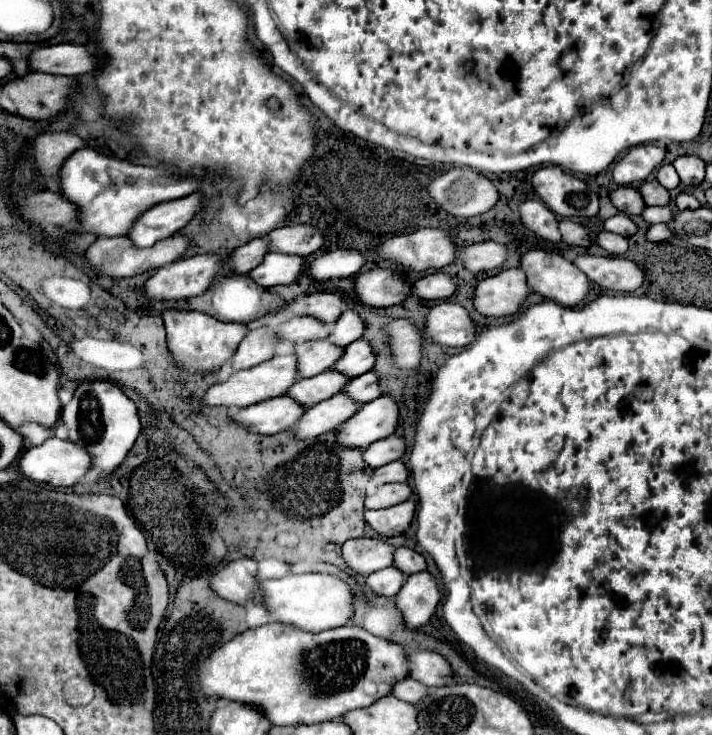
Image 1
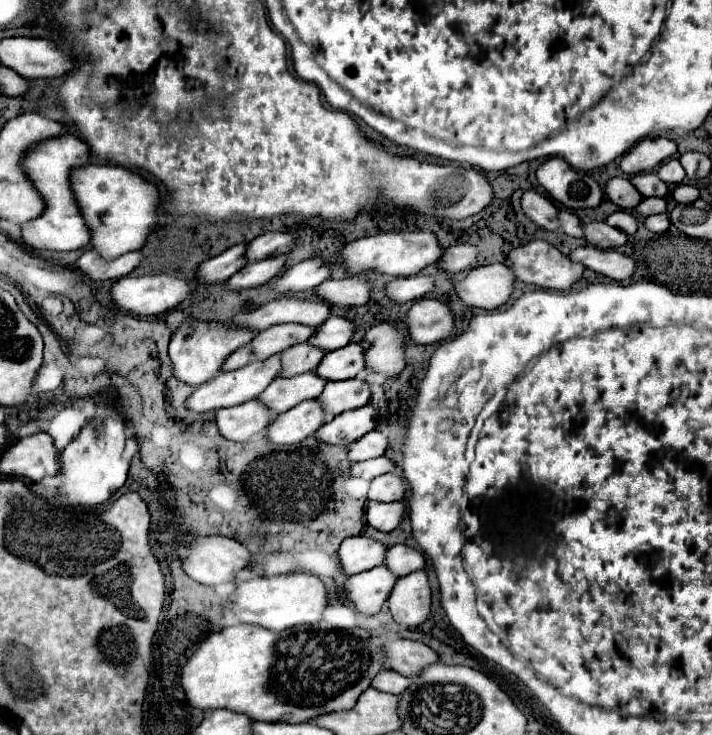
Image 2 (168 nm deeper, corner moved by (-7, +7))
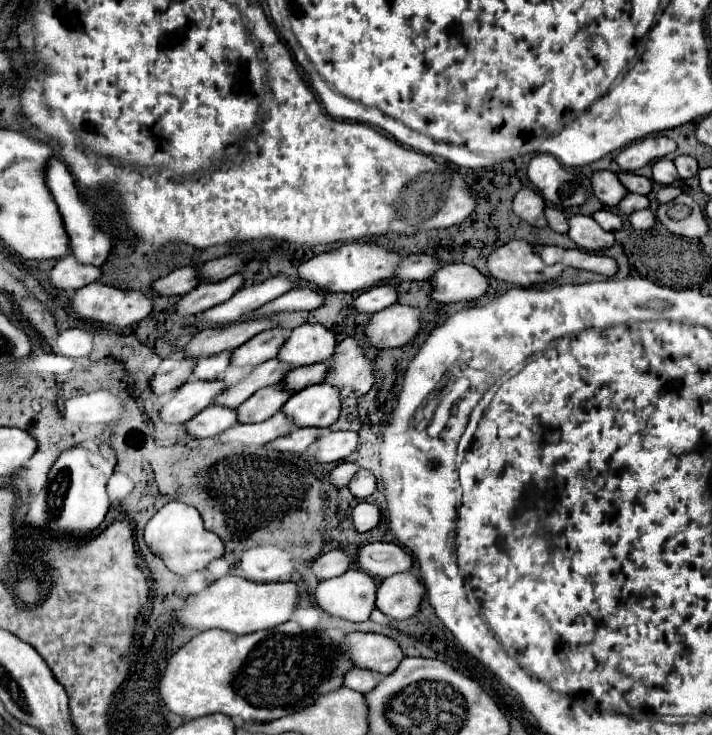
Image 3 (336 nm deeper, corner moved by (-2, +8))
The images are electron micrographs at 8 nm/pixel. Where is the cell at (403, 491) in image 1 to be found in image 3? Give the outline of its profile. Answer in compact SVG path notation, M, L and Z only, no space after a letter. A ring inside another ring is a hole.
M360 470L356 478L352 478L348 488L356 498L368 498L376 492L376 478L370 470Z

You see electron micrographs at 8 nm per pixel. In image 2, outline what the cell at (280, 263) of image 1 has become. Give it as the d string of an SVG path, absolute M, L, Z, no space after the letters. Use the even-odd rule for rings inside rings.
M273 257L265 261L247 263L225 283L225 287L239 291L239 289L251 289L251 287L265 285L279 275L279 271L283 269L283 261L285 261L283 257Z

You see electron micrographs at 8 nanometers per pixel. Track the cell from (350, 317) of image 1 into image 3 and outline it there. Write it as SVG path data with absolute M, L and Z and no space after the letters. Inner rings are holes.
M302 324L284 342L278 358L292 366L316 364L334 356L336 336L322 324Z

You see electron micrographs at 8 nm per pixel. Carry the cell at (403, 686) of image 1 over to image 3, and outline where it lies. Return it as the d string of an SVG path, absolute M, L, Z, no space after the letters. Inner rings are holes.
M352 668L346 676L344 676L344 686L358 690L362 694L368 694L370 690L374 690L378 684L378 680L374 678L374 674L370 670L364 668Z

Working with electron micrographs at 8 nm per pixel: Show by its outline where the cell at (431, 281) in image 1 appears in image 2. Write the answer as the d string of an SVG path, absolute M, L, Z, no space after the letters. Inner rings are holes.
M415 275L415 277L399 277L393 279L391 283L385 285L385 295L397 303L409 303L425 293L433 291L433 279L425 275Z

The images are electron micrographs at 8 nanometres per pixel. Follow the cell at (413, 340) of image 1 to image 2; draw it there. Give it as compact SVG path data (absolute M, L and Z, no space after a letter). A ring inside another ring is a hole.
M379 323L371 327L359 345L365 349L367 369L373 369L375 373L385 375L387 379L397 377L403 371L403 339L391 323Z

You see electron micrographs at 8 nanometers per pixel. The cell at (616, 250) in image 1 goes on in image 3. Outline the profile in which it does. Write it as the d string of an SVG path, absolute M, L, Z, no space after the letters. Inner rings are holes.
M570 216L568 222L570 222L568 236L582 250L600 252L600 250L606 250L606 248L614 246L614 234L600 228L598 222L592 216ZM588 246L598 246L598 248L588 248Z

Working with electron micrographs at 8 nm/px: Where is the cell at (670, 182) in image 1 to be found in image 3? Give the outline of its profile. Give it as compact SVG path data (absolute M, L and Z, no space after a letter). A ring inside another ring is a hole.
M662 158L658 160L654 166L652 166L652 172L654 172L654 182L662 184L662 186L668 186L672 184L674 180L678 180L678 172L676 172L676 166L670 158Z

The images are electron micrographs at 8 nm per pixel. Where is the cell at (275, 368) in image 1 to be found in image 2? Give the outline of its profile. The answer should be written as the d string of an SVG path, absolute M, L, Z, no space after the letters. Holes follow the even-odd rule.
M273 355L265 361L257 361L253 359L251 363L247 363L245 367L237 369L237 371L229 371L229 373L219 373L217 377L213 377L211 381L199 385L193 395L187 397L185 401L185 407L195 411L195 413L207 413L207 411L217 411L217 409L223 409L223 407L235 407L235 405L241 405L249 399L255 399L257 395L261 395L265 391L265 387L277 377L277 373L281 371L281 361L279 361L279 355Z

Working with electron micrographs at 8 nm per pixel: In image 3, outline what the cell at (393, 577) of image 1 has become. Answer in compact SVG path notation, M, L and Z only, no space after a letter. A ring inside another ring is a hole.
M348 570L342 576L322 580L316 588L316 602L332 616L346 618L350 622L370 620L376 608L376 580L364 570Z

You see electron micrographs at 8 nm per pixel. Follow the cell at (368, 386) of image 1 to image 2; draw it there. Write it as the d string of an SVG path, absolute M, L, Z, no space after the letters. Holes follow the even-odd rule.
M347 379L347 381L329 381L325 385L325 391L317 397L317 403L327 413L327 419L337 417L343 411L365 407L369 401L371 389L365 381L359 379Z

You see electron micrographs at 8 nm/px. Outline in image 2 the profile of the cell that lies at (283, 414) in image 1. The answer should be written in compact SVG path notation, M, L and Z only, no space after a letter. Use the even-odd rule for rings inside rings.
M255 399L237 407L219 409L215 413L219 433L231 441L247 441L253 435L263 433L271 419L273 419L271 411Z

